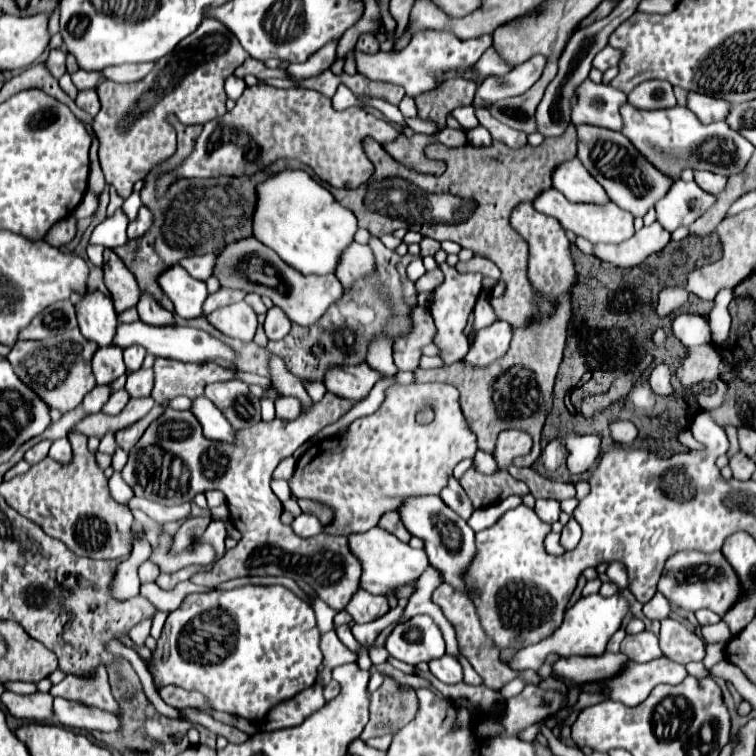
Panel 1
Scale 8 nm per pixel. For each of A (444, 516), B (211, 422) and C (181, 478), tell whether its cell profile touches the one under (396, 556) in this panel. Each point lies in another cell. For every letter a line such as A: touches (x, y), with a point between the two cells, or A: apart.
A: touches (427, 555)
B: apart
C: touches (355, 559)

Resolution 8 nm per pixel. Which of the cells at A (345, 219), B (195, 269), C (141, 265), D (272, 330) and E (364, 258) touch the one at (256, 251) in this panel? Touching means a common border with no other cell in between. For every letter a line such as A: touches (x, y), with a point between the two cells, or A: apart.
A: touches (286, 262)
B: touches (213, 264)
C: touches (232, 241)
D: touches (284, 312)
E: touches (339, 280)

